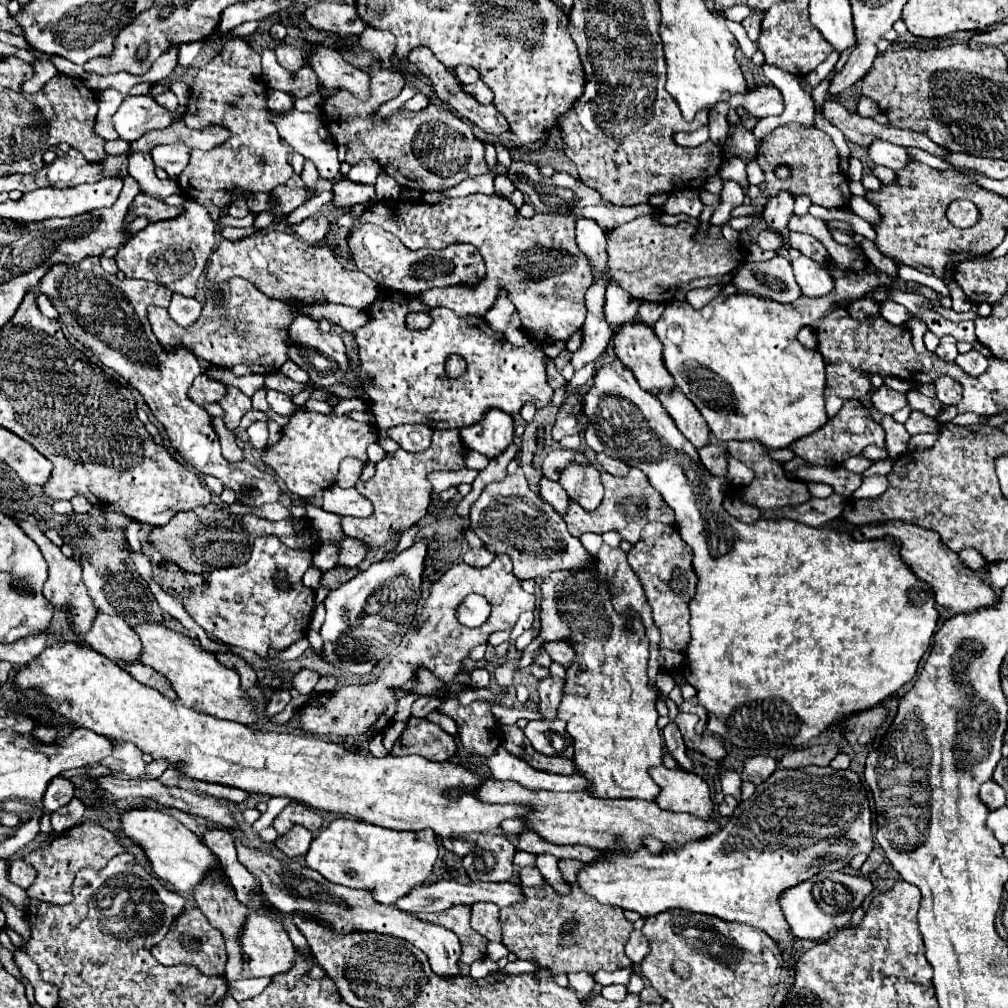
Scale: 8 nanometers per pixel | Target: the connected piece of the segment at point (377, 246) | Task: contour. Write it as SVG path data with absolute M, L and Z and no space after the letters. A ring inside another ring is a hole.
M354 224L350 234L350 252L360 272L368 274L378 286L402 294L418 294L428 288L462 282L478 284L486 274L482 256L470 244L452 244L444 250L408 250L394 234L374 224Z

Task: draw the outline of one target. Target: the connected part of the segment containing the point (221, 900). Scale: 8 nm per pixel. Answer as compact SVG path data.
M214 874L208 876L208 878L198 886L198 890L194 890L194 900L196 900L198 908L202 910L202 914L208 918L208 922L210 922L216 930L220 930L222 936L224 936L226 954L228 954L224 978L226 978L228 982L238 980L240 974L242 974L242 966L244 966L244 962L246 962L246 960L244 960L244 954L242 954L242 946L240 946L240 942L238 942L238 934L242 934L242 926L246 924L248 908L242 906L242 904L236 900L236 896L228 890L228 886L224 886L224 884L220 882L220 878L214 878Z

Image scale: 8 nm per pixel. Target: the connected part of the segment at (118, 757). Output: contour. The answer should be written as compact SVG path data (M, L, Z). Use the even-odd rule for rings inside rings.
M118 744L116 750L104 758L100 764L104 764L110 770L116 772L124 772L128 776L132 776L134 780L148 780L146 776L146 762L142 760L142 750L138 750L138 746L134 744Z

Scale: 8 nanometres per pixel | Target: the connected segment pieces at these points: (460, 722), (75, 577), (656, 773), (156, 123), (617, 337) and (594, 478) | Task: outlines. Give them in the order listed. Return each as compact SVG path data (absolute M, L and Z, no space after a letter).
M446 692L444 698L448 700L440 706L440 712L448 714L456 722L464 750L478 756L492 754L500 746L500 738L496 734L496 718L492 716L488 702L478 700L470 706L462 706L454 700L454 692Z
M12 516L12 518L18 522L18 526L22 528L22 532L26 532L28 538L32 538L32 540L38 544L38 548L40 548L44 560L48 562L50 574L48 574L48 580L44 582L44 596L46 596L58 610L62 610L62 606L72 606L74 632L86 632L86 630L90 630L92 620L94 620L94 616L96 616L96 608L94 608L94 602L92 602L92 598L88 596L86 586L84 586L84 582L82 582L82 566L80 566L80 562L76 562L76 560L72 560L72 558L66 558L66 556L60 552L60 548L58 548L56 544L52 544L52 542L44 536L44 530L42 530L40 526L34 526L34 524L30 524L30 522L22 520L22 518L16 518L16 516Z
M658 766L650 770L652 780L662 788L656 798L656 804L662 810L672 812L688 812L698 818L712 818L712 798L708 784L686 770L668 770L666 766Z
M126 96L120 104L118 112L114 114L114 128L120 134L122 140L134 142L142 134L154 128L166 128L172 124L174 116L182 114L178 108L176 112L170 112L154 100L154 96Z
M626 322L622 326L618 326L618 332L612 338L612 346L614 346L614 354L618 356L618 360L634 372L638 384L652 392L658 394L660 390L668 392L674 386L674 378L670 378L670 372L666 370L664 362L662 362L662 342L658 342L658 336L654 334L654 330L642 322Z
M594 464L568 466L562 472L558 482L566 490L566 494L570 498L574 498L576 502L580 502L580 506L586 508L586 510L598 508L598 504L604 496L604 486L600 482L600 472Z

